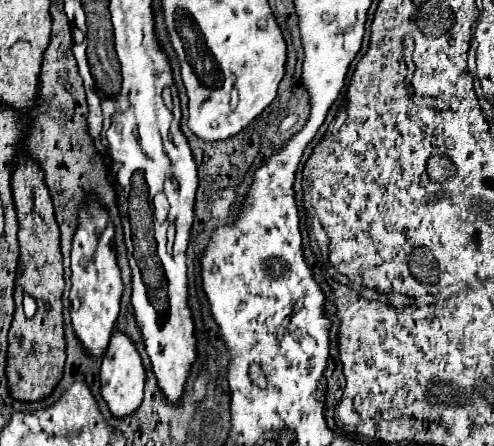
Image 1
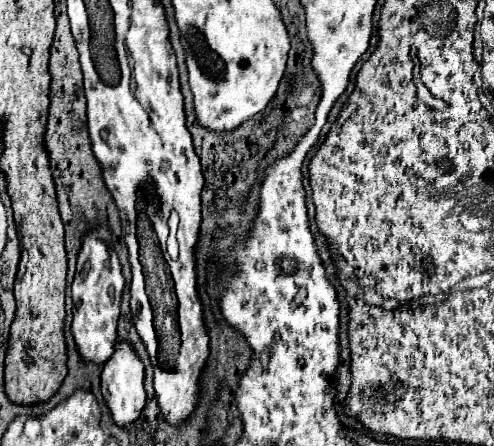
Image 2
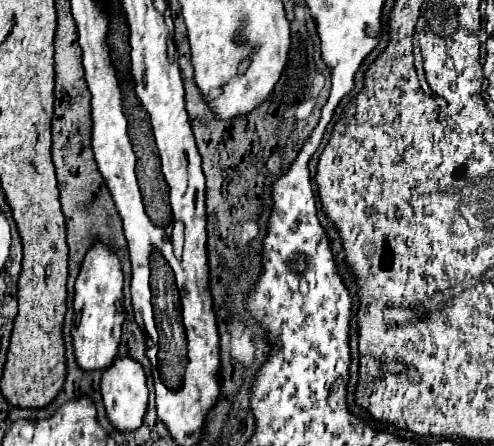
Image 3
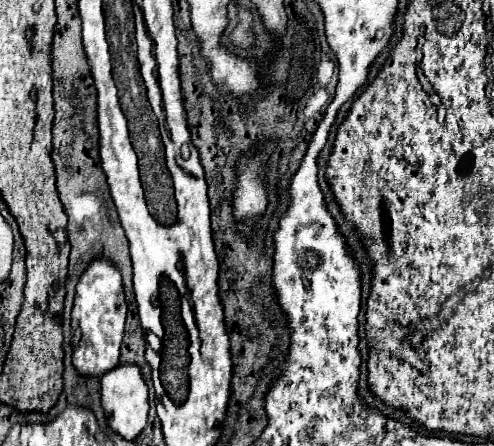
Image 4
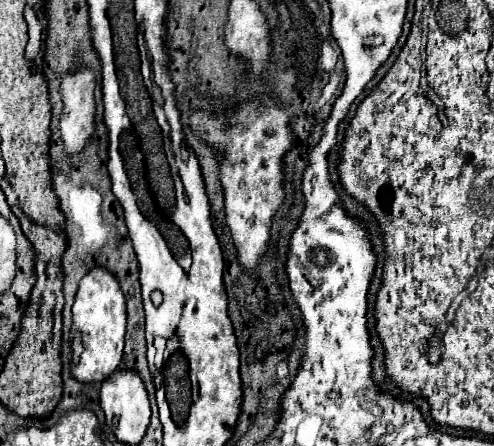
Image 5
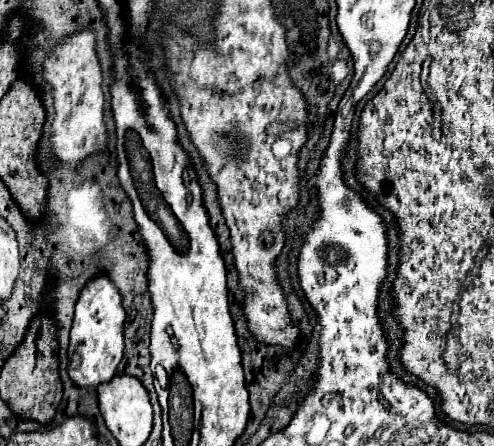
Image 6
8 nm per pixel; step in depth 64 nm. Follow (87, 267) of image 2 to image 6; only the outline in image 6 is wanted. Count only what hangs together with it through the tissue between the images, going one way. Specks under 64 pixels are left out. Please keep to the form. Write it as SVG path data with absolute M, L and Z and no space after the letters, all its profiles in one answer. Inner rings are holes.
M108 276L94 278L80 294L74 314L74 324L70 330L70 346L68 352L80 356L80 366L70 370L70 380L80 388L92 388L104 384L114 378L116 368L122 360L124 350L124 318L126 312L122 308L122 296L116 286L108 280Z

